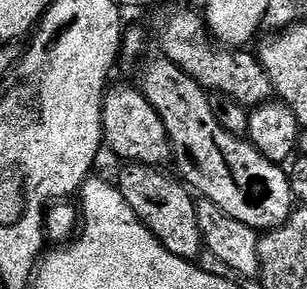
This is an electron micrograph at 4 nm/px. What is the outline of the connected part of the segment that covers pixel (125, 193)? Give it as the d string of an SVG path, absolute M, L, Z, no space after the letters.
M128 164L123 169L118 189L126 204L130 204L130 208L134 208L134 212L140 217L140 223L174 256L189 260L199 259L199 254L202 254L202 239L196 219L196 202L189 187L155 166Z

